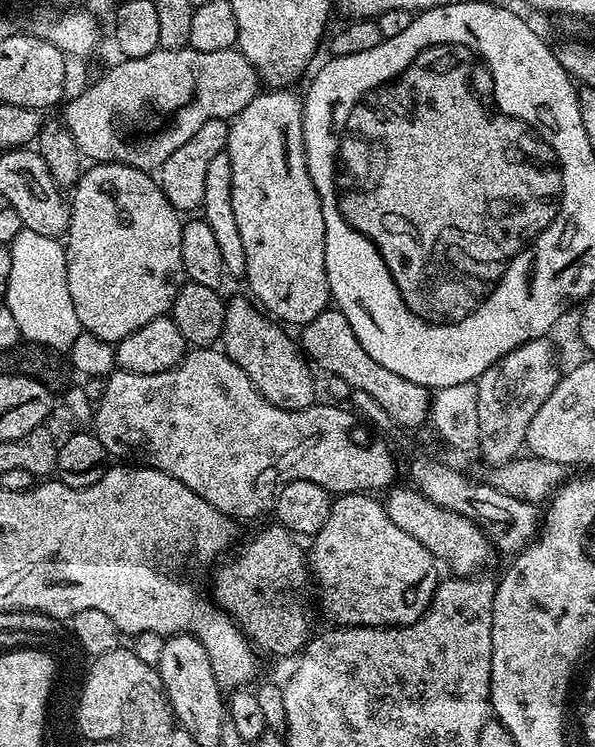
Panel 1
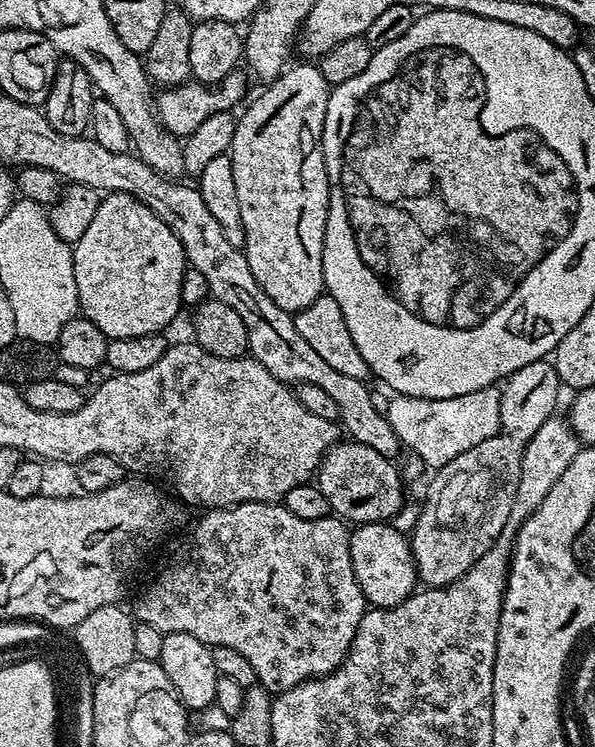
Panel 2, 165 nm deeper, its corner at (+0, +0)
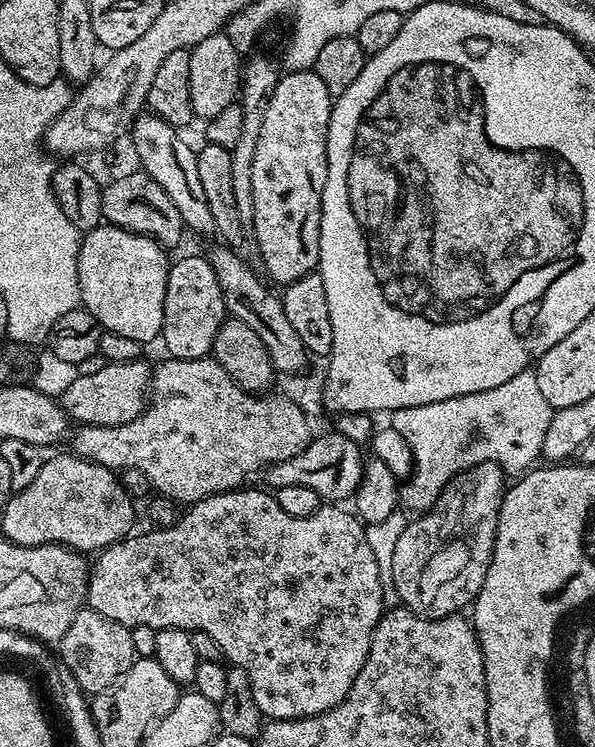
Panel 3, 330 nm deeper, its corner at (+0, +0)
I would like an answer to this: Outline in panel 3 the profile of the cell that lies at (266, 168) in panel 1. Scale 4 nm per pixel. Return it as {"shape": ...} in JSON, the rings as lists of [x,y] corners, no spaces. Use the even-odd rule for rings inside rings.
{"shape":[[[316,71],[288,72],[281,75],[278,86],[268,103],[268,109],[265,110],[262,118],[262,134],[258,137],[258,151],[254,153],[254,230],[258,238],[258,248],[262,250],[263,271],[266,276],[268,272],[267,279],[269,281],[277,280],[280,286],[292,284],[298,278],[317,271],[320,263],[320,211],[322,210],[322,194],[328,173],[328,123],[332,117],[333,103],[333,96],[326,90],[326,85],[323,84],[322,78],[318,78]]]}

